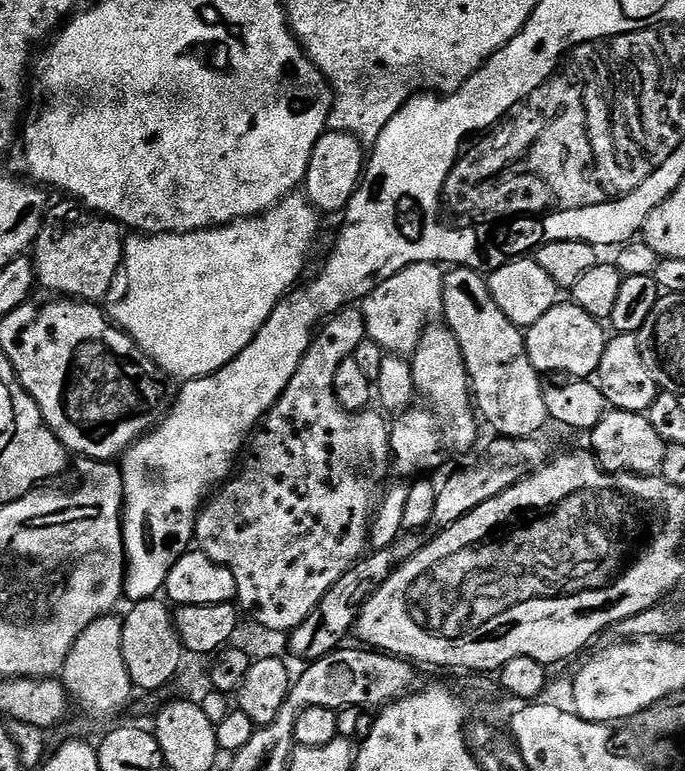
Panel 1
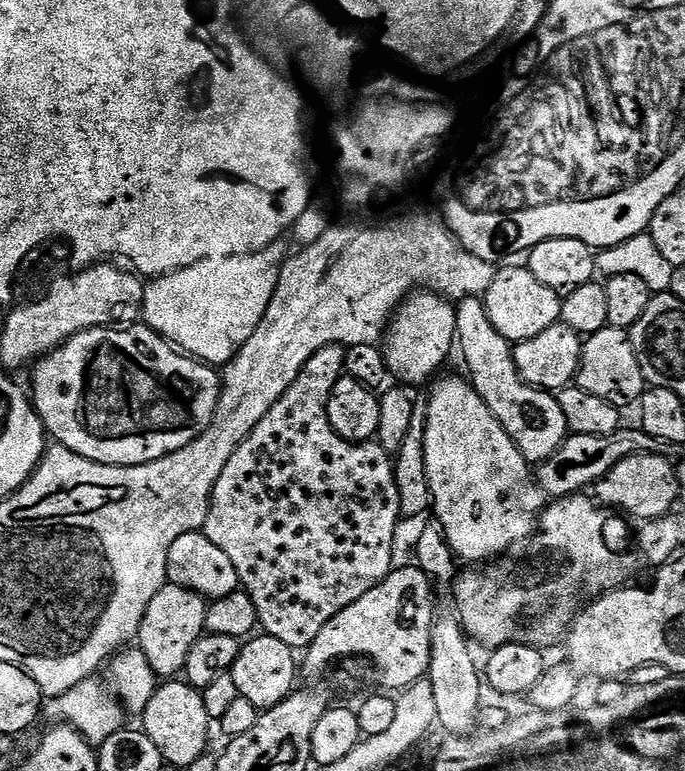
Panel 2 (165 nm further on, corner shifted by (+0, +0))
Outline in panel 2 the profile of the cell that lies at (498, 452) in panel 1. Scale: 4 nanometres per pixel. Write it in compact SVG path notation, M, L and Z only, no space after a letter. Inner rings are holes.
M621 430L609 436L578 435L576 433L569 435L568 439L561 444L561 448L537 467L535 473L537 484L547 497L564 499L565 496L577 495L585 491L584 488L589 489L597 481L603 480L614 466L618 466L618 462L626 458L639 454L665 455L665 445L659 440L650 438L642 430L635 431Z

